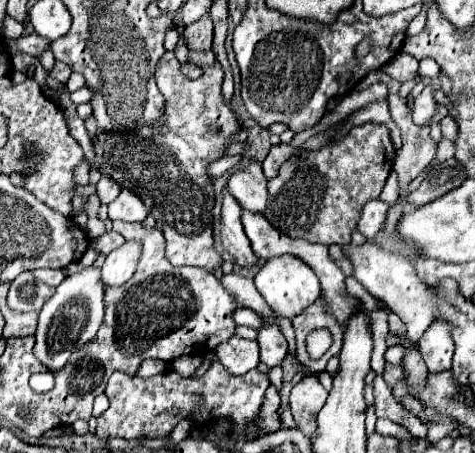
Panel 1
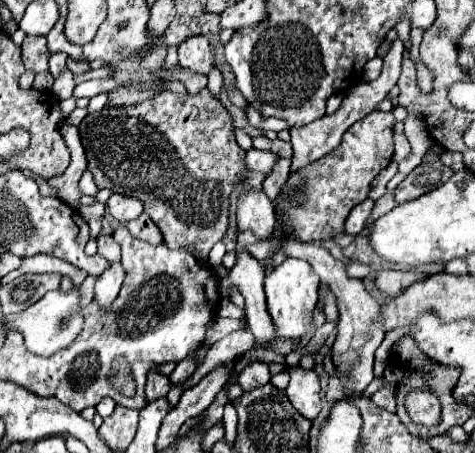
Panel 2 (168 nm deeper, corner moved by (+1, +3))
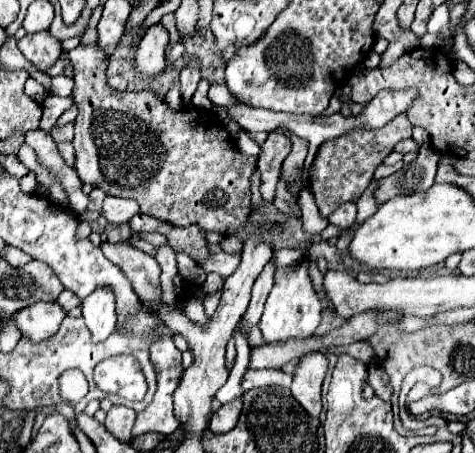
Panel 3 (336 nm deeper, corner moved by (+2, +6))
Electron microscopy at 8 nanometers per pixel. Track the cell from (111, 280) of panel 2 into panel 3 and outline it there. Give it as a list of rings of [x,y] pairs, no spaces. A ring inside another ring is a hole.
[[[96,289],[82,301],[82,317],[92,333],[92,341],[104,341],[116,327],[114,297],[110,289]]]

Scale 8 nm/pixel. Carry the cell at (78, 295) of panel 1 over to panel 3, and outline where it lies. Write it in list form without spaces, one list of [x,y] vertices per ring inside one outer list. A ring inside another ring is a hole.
[[[42,301],[28,309],[22,309],[8,321],[14,321],[18,325],[18,329],[22,331],[22,335],[28,337],[32,343],[40,343],[40,341],[52,337],[52,333],[56,333],[56,329],[60,327],[60,321],[64,317],[66,317],[66,311],[58,303]]]

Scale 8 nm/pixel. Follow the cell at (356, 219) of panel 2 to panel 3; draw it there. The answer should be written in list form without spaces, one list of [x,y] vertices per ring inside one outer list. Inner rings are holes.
[[[344,203],[344,205],[340,205],[340,207],[328,217],[328,221],[330,221],[332,225],[340,227],[340,229],[348,229],[348,227],[354,223],[354,219],[356,219],[356,205],[354,205],[354,203]]]

